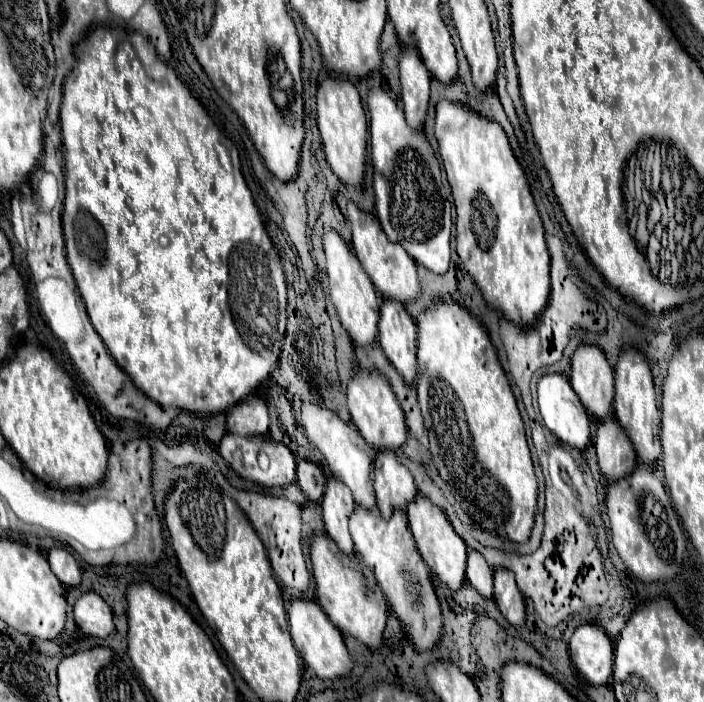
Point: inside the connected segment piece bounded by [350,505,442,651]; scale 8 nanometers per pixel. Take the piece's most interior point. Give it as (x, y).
(386, 545)

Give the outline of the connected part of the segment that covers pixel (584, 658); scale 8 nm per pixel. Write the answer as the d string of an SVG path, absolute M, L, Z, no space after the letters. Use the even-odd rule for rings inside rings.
M590 623L580 625L570 639L570 657L588 683L608 683L614 665L614 647L606 631Z

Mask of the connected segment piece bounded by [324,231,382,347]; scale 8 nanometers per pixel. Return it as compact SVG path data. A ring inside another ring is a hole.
M328 231L328 235L324 235L324 251L326 251L326 275L330 281L328 293L330 293L332 305L338 311L342 327L348 331L356 347L372 345L376 339L376 325L380 317L382 299L378 297L370 277L366 277L362 263L354 255L352 247L340 237L338 231Z

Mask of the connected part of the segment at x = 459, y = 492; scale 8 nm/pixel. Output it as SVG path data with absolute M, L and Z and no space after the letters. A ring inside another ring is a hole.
M434 299L432 305L422 311L416 317L418 323L418 381L416 381L416 389L418 389L418 401L420 401L420 409L422 409L422 417L424 417L424 425L430 433L430 451L432 451L432 459L442 475L442 479L450 485L450 489L456 495L456 501L464 507L464 511L476 521L480 523L482 529L486 531L496 531L498 535L512 539L516 543L524 543L530 537L532 525L534 525L534 511L536 511L536 475L534 475L534 465L532 465L532 457L530 457L530 449L528 449L528 441L526 441L526 431L524 431L524 421L520 417L514 393L510 389L510 383L506 379L506 373L500 365L498 353L490 341L490 335L486 331L486 327L480 323L480 319L476 319L466 307L462 307L456 301L444 301L444 299Z

